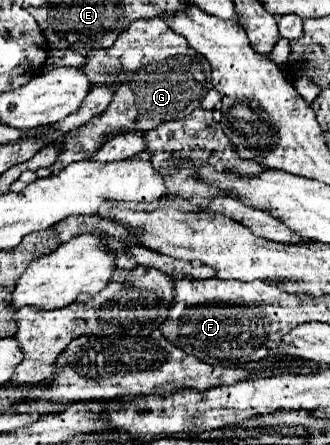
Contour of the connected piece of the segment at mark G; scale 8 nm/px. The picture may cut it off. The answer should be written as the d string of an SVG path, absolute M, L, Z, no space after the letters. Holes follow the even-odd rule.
M162 18L134 20L126 32L120 32L116 44L106 50L90 52L82 68L86 68L86 76L90 76L92 86L114 84L114 98L102 114L90 118L90 122L86 122L82 128L66 134L66 140L62 140L60 146L60 154L52 164L52 174L60 172L70 162L92 158L110 136L132 130L148 132L168 120L186 118L200 106L202 98L212 88L208 60L196 54L182 36L166 28ZM120 72L124 72L122 82L114 78Z

